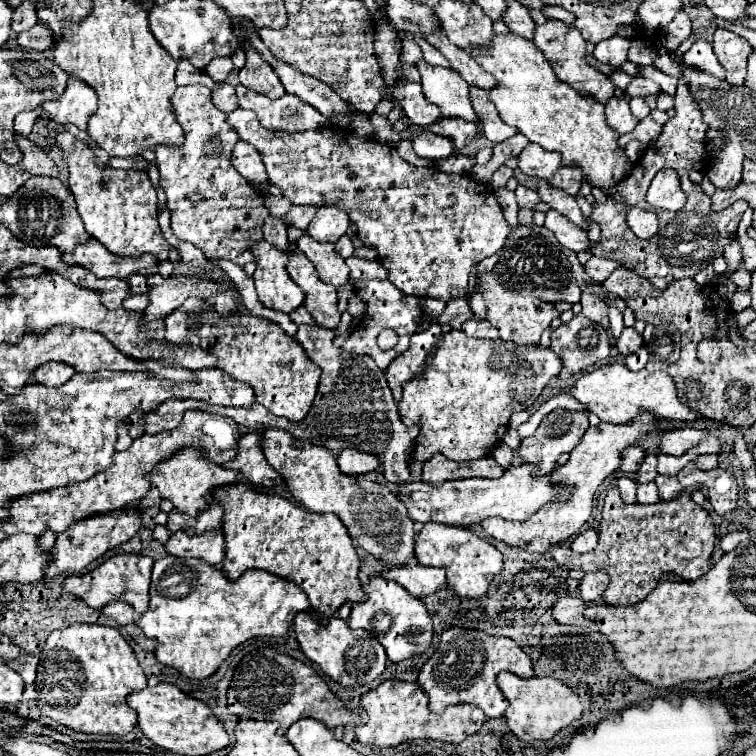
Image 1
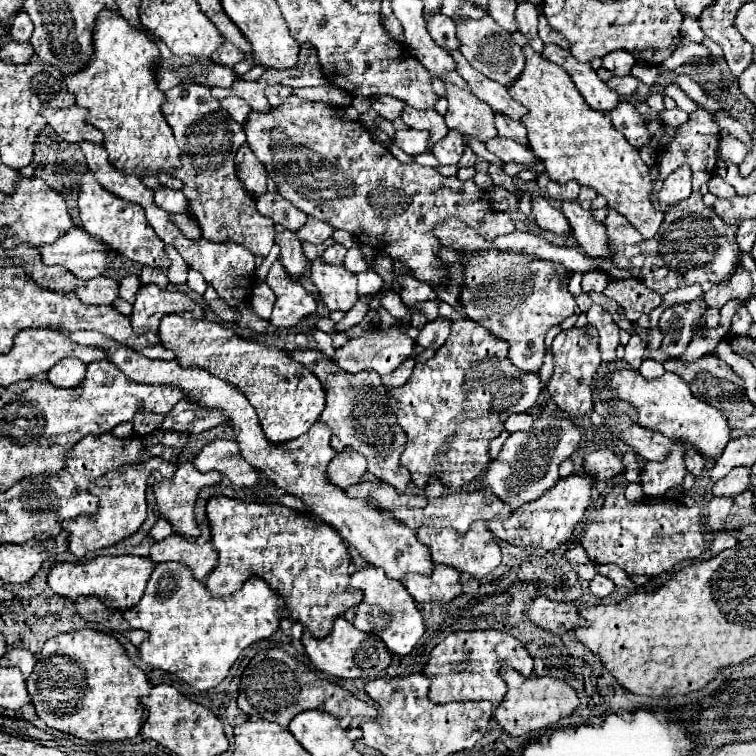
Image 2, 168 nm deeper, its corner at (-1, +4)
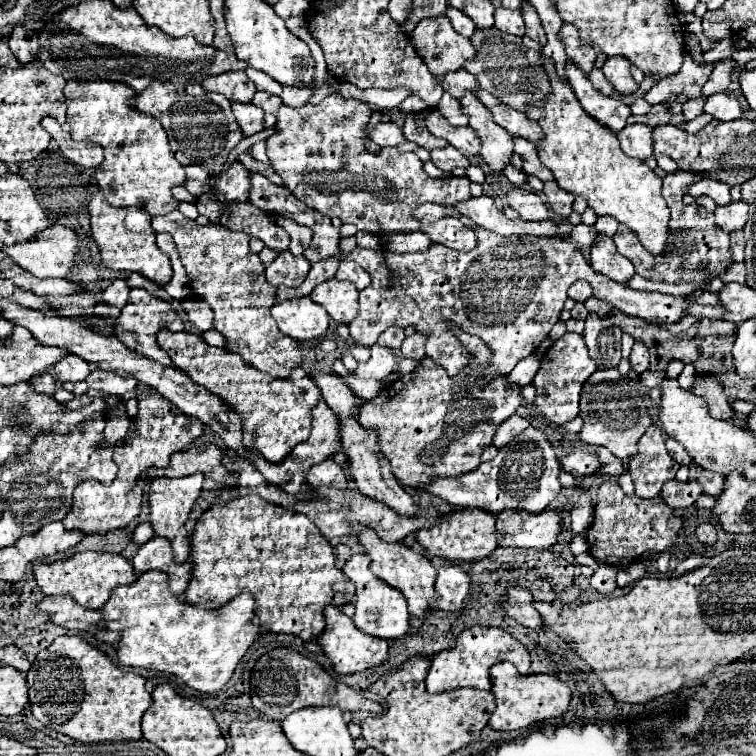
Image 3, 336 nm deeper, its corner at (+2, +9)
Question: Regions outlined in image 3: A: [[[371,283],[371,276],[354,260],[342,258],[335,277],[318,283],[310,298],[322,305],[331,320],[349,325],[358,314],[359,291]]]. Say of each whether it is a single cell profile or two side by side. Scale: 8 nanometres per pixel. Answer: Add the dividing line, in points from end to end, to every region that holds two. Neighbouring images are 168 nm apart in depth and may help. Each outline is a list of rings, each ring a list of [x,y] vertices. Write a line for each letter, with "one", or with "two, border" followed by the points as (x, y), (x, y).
A: two, border (335, 277), (350, 281), (359, 290)

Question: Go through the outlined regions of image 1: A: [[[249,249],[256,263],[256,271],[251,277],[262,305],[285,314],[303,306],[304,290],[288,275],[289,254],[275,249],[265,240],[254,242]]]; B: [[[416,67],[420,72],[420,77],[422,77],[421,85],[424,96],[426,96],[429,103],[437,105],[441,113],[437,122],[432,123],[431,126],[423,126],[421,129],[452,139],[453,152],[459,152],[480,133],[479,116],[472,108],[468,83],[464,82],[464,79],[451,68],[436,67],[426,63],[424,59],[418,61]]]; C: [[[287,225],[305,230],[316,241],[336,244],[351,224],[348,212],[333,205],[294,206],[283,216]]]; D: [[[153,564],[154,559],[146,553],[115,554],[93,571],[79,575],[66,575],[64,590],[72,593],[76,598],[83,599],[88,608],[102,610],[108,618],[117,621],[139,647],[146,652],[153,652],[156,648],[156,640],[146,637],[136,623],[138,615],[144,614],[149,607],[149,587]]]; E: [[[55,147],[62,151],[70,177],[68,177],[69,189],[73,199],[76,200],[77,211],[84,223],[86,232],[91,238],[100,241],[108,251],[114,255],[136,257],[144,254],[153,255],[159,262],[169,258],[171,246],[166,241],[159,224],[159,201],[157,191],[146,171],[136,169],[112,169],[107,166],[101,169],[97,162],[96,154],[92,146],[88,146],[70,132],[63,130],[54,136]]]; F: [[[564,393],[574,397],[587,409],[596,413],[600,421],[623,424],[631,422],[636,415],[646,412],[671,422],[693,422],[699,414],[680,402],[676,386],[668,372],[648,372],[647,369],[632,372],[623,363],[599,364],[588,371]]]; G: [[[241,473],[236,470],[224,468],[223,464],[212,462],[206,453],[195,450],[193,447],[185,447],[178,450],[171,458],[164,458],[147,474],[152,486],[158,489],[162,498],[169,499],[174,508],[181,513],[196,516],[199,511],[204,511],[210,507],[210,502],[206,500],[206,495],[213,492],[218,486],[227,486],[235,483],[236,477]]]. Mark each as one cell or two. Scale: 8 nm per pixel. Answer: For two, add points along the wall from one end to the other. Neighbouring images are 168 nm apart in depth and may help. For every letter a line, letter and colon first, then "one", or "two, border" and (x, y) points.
A: one
B: two, border (441, 116), (461, 117), (478, 123)
C: two, border (320, 207), (311, 219), (304, 229)
D: two, border (100, 609), (112, 600), (123, 600), (137, 615)
E: one
F: one
G: one

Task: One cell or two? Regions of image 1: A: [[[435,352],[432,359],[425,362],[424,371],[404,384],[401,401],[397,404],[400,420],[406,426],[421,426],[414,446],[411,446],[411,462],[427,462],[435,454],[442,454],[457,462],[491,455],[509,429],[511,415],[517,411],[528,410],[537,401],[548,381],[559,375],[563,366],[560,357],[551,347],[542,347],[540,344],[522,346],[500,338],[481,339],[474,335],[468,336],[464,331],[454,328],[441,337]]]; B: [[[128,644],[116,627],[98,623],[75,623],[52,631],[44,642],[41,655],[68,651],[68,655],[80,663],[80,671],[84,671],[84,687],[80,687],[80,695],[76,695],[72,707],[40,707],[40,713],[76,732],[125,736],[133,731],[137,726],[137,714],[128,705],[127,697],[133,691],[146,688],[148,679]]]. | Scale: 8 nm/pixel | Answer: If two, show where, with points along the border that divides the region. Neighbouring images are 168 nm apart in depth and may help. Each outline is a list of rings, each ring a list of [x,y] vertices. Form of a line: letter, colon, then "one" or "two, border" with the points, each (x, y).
A: one
B: one

